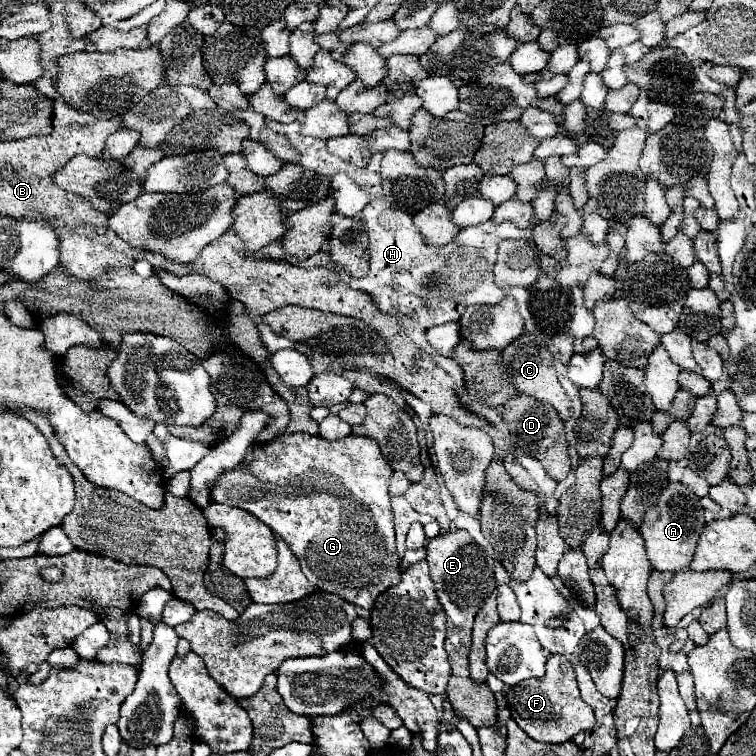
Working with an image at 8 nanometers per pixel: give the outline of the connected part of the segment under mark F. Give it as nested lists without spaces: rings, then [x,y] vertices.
[[[551,654],[547,658],[547,672],[543,678],[523,680],[507,692],[507,704],[511,718],[533,738],[545,744],[561,744],[571,740],[579,732],[587,732],[595,726],[595,714],[579,694],[573,666],[563,654]]]

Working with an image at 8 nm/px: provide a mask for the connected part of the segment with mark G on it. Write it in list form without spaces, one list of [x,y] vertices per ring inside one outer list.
[[[291,434],[271,440],[271,444],[257,444],[255,452],[257,458],[249,468],[237,466],[219,480],[211,490],[211,500],[243,508],[263,520],[287,542],[297,556],[303,574],[319,590],[337,594],[343,600],[369,610],[381,592],[399,582],[401,574],[395,550],[393,512],[387,494],[387,482],[393,470],[387,466],[379,444],[371,438],[353,434],[335,442],[311,434]]]

